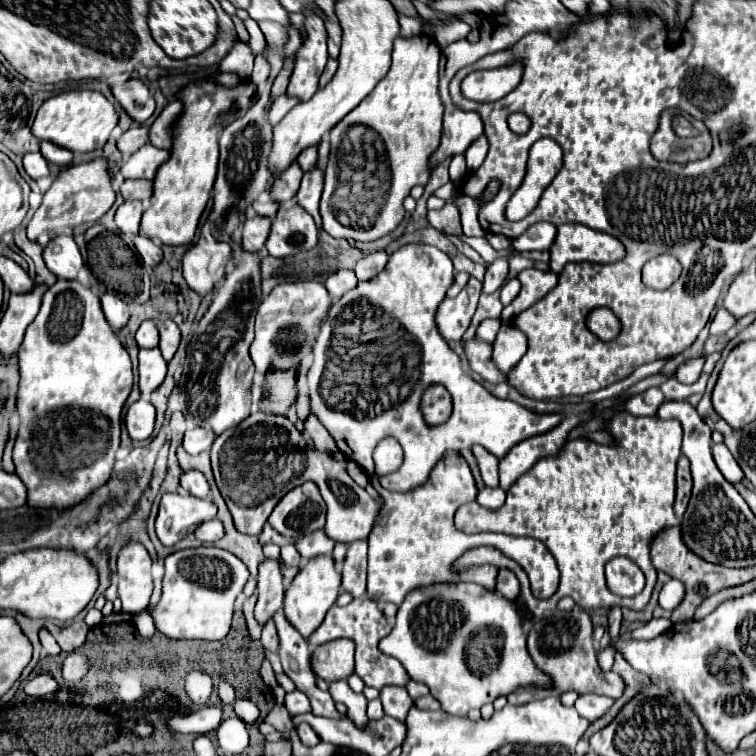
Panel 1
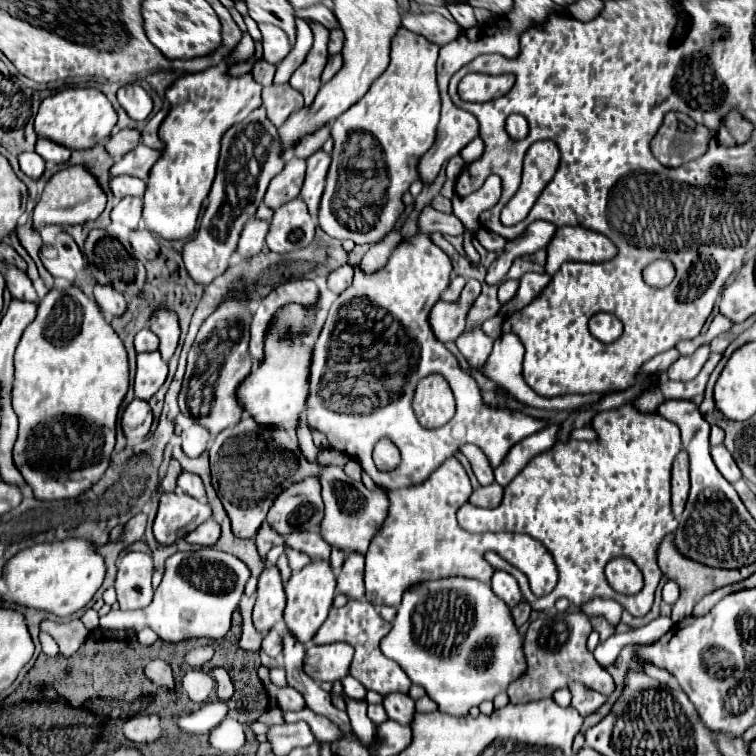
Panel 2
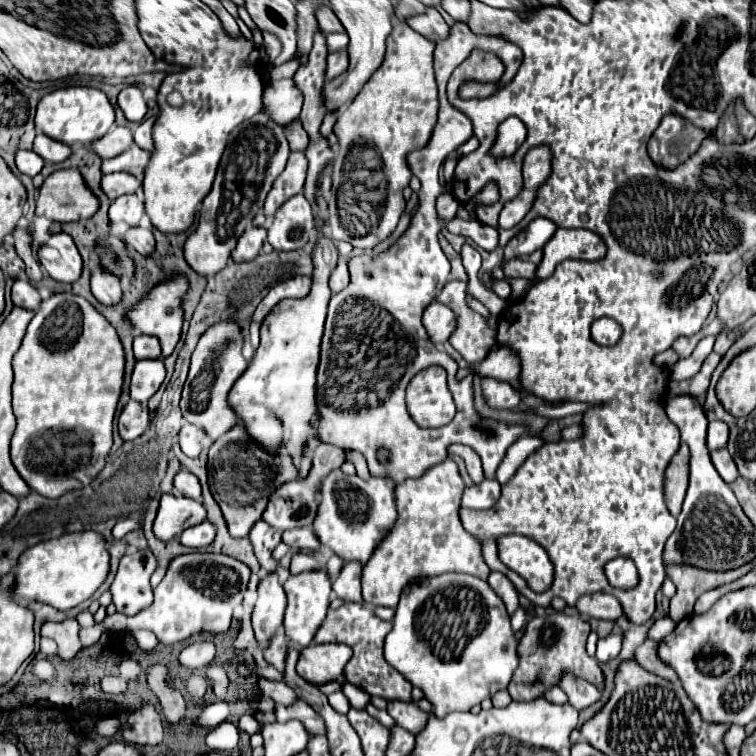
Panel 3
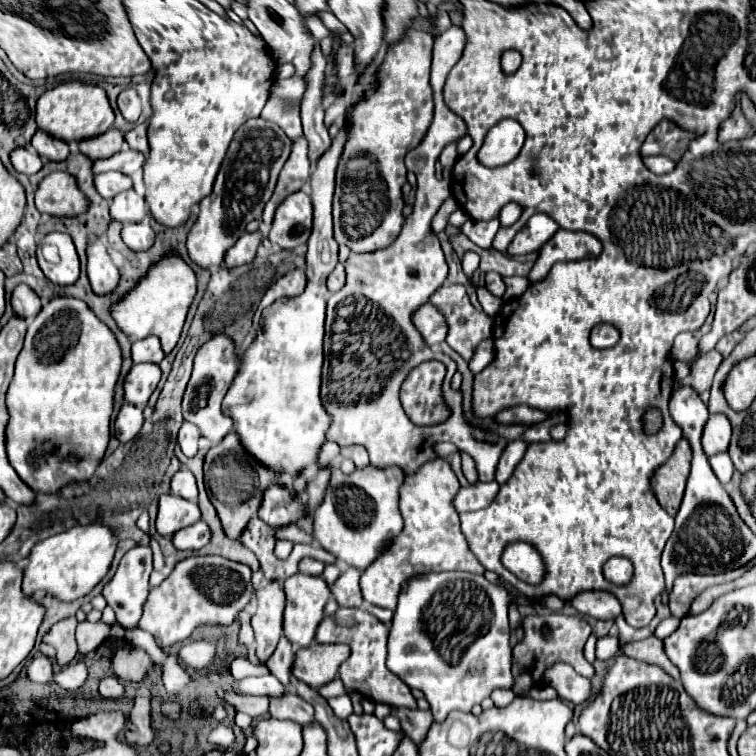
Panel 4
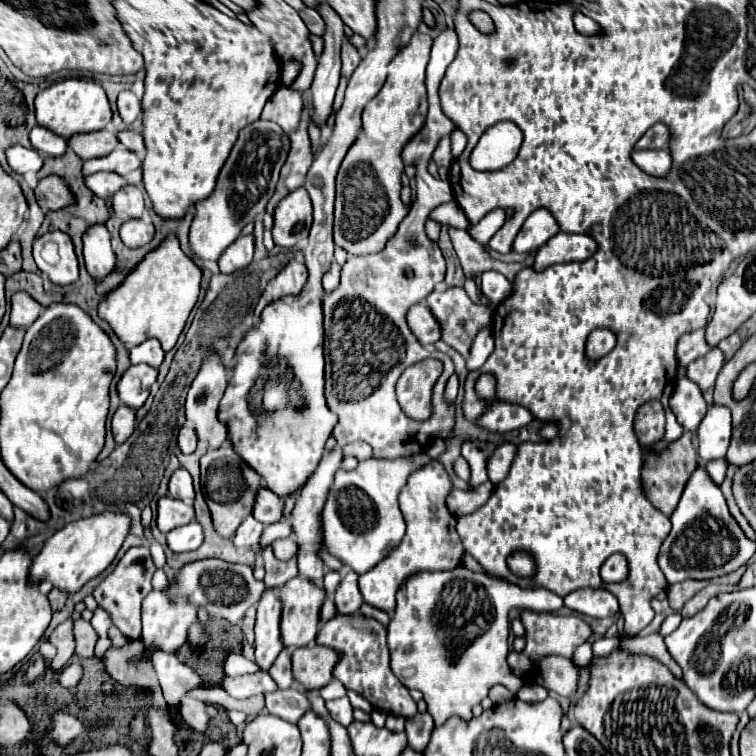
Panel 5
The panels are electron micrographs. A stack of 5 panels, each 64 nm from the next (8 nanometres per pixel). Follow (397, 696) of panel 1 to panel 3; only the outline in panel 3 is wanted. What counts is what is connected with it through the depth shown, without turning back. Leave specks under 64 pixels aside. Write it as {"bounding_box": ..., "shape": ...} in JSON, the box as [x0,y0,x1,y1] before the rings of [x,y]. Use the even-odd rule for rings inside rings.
{"bounding_box":[388,702,430,736],"shape":[[[388,702],[388,714],[396,720],[398,726],[406,728],[414,736],[424,730],[430,714],[420,710],[414,702]]]}

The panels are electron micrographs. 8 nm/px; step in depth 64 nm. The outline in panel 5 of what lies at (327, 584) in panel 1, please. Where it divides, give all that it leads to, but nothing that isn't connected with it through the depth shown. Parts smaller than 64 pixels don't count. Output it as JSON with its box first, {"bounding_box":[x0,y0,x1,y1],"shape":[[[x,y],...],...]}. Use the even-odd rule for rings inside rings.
{"bounding_box":[278,576,324,648],"shape":[[[296,576],[280,588],[278,598],[282,602],[280,632],[284,646],[298,648],[312,642],[318,634],[324,592],[314,582]]]}

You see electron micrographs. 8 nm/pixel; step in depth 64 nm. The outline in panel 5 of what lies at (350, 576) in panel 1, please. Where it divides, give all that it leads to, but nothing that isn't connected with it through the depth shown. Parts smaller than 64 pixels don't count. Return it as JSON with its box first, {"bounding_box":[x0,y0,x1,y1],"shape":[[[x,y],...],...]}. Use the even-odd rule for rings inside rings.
{"bounding_box":[336,572,362,614],"shape":[[[348,572],[336,590],[336,610],[338,614],[356,614],[362,604],[362,594],[358,590],[358,574]]]}

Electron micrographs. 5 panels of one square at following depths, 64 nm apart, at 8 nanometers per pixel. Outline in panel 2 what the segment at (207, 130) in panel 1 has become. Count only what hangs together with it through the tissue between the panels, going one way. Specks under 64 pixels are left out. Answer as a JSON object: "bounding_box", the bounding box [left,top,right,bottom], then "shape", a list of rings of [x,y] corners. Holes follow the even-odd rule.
{"bounding_box":[144,54,262,240],"shape":[[[230,54],[224,56],[220,64],[210,66],[204,72],[182,76],[170,88],[166,88],[164,96],[166,96],[170,110],[158,128],[158,138],[164,142],[164,148],[162,148],[160,158],[156,160],[156,164],[152,166],[152,170],[148,174],[148,180],[146,180],[148,190],[144,192],[144,220],[150,228],[150,232],[160,238],[186,240],[192,236],[192,232],[196,230],[202,202],[206,200],[210,186],[214,182],[218,154],[220,154],[220,140],[224,136],[224,130],[228,130],[236,122],[242,122],[252,110],[262,106],[262,98],[260,98],[262,86],[252,78],[252,74],[242,74],[238,78],[230,76],[228,74],[228,68],[230,68],[228,58],[230,58]],[[180,98],[184,98],[182,104],[178,102]]]}

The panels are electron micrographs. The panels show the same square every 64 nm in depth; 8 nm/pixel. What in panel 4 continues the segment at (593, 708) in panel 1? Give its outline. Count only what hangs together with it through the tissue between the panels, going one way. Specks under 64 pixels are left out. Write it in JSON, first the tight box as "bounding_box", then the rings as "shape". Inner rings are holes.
{"bounding_box":[544,662,592,704],"shape":[[[566,662],[548,666],[548,670],[544,672],[544,682],[552,686],[562,700],[570,700],[572,704],[582,704],[592,696],[588,678],[576,674],[576,670]]]}

